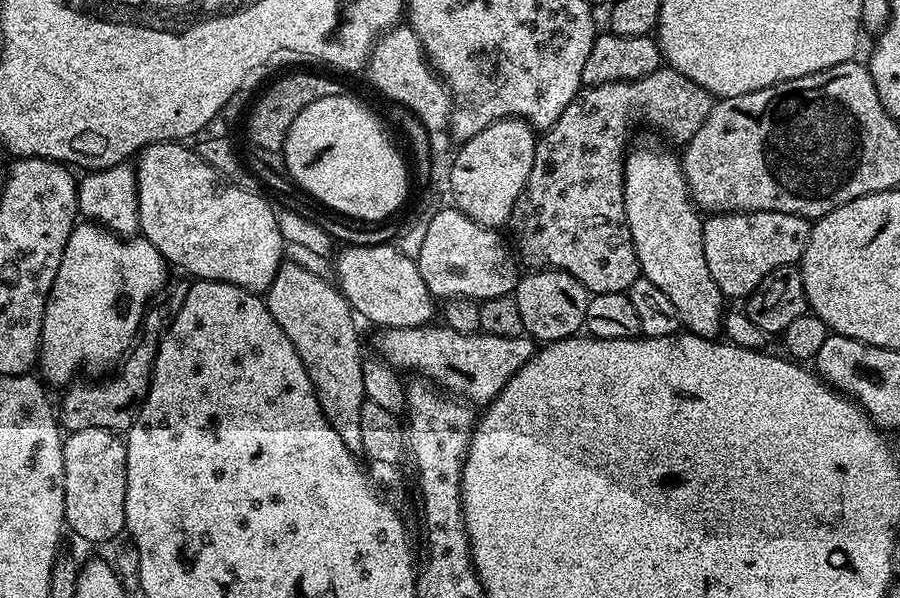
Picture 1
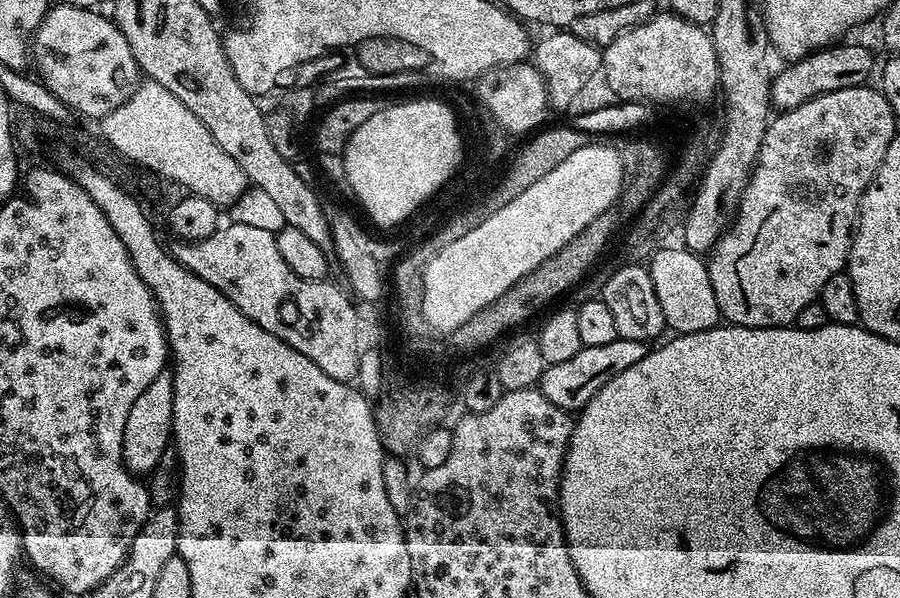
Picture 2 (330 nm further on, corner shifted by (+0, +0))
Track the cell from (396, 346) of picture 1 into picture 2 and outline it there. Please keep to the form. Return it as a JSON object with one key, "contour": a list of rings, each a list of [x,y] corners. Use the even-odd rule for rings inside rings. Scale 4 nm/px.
{"contour":[[[619,339],[606,342],[606,346],[589,348],[581,346],[578,354],[574,354],[574,358],[547,365],[538,387],[542,394],[546,394],[546,398],[550,398],[550,402],[554,402],[554,406],[558,406],[566,413],[576,414],[587,406],[590,398],[598,394],[598,390],[602,390],[602,386],[606,386],[606,382],[610,382],[610,378],[622,374],[622,370],[630,370],[634,362],[642,362],[648,351],[650,351],[649,345],[643,340]]]}

